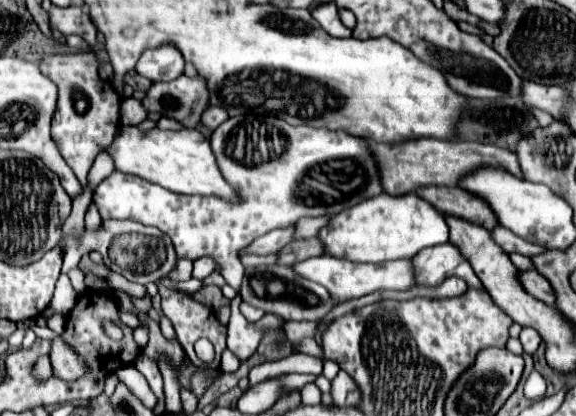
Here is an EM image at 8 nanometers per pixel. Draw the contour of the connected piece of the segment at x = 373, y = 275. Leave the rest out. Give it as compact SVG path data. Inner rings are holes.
M321 255L321 257L311 257L307 261L301 261L293 265L293 269L309 277L311 281L319 281L323 287L329 289L329 293L337 301L349 301L355 297L363 297L367 293L373 293L377 289L397 289L405 291L409 287L417 285L417 275L415 275L415 265L411 259L399 259L399 261L387 261L387 263L355 263L349 259L339 259L331 255Z

